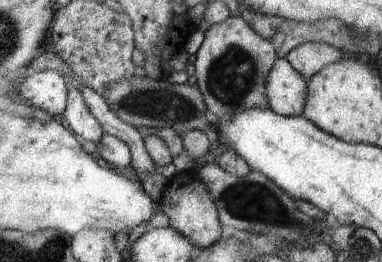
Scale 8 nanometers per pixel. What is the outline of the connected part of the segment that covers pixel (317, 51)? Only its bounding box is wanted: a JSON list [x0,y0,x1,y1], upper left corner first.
[285,42,341,79]

